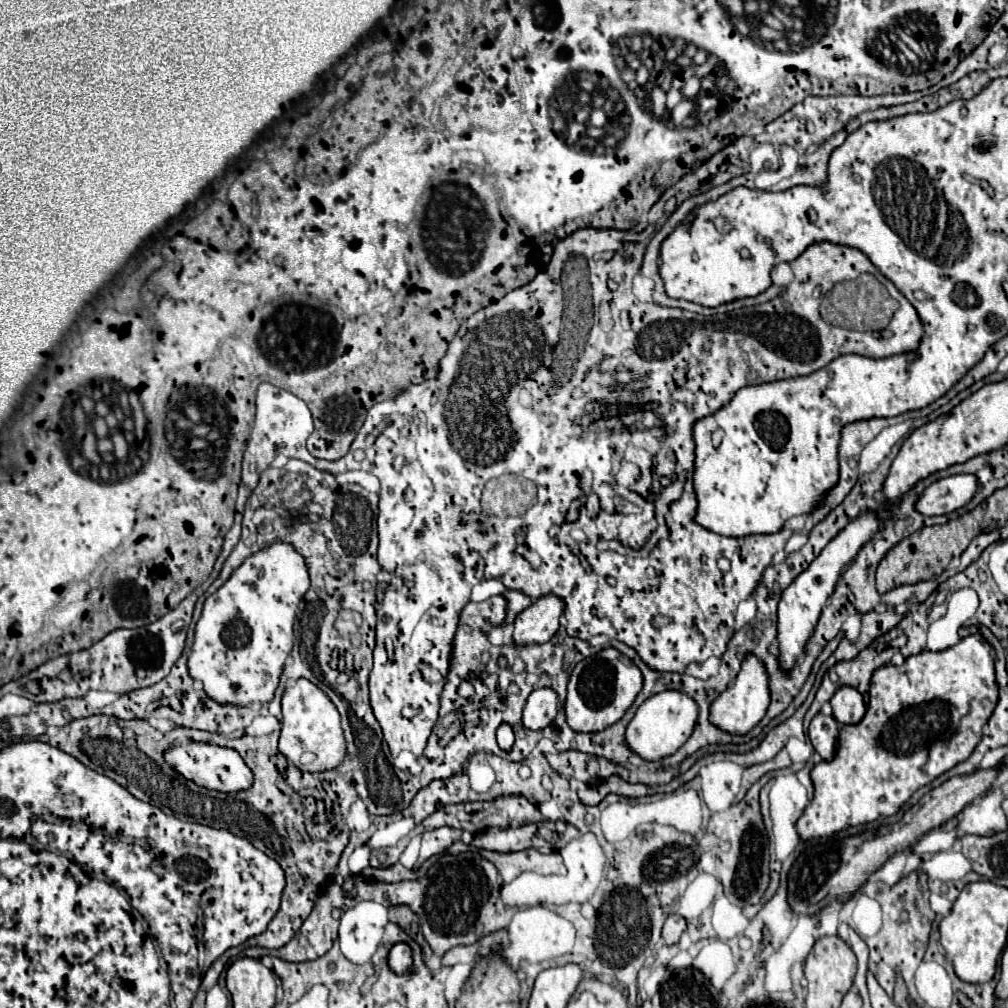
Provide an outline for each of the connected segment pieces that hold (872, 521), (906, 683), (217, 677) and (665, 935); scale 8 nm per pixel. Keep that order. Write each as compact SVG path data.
M865 510L863 514L859 514L855 520L851 520L825 548L823 552L809 564L807 570L803 570L781 594L779 606L777 606L777 646L779 646L779 666L789 672L797 660L803 656L805 652L805 644L811 638L815 624L821 616L821 610L827 602L827 598L833 594L835 584L839 580L839 576L843 574L843 568L849 566L857 552L861 550L861 546L865 542L869 542L879 530L881 530L881 520L877 516L877 512L873 510Z
M967 636L943 652L921 652L909 656L901 666L877 668L871 678L869 708L859 724L841 726L839 746L831 762L819 762L811 770L815 788L813 800L797 820L801 840L833 836L845 828L867 824L879 816L893 816L911 798L911 794L931 784L937 776L951 770L971 756L983 736L983 726L997 704L997 682L989 642L979 636Z
M275 542L249 556L231 578L205 600L187 660L189 676L199 680L205 694L223 706L271 702L285 658L293 648L295 610L307 590L307 566L293 546Z
M673 914L673 916L669 916L669 918L665 920L661 938L663 938L663 942L665 942L667 946L673 946L673 944L679 942L679 936L681 936L683 930L685 930L685 920L683 920L681 916Z

